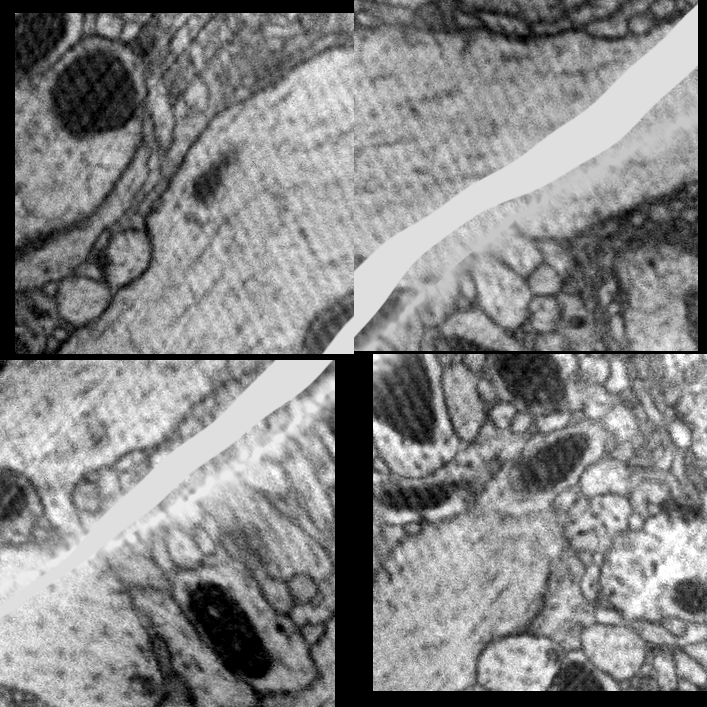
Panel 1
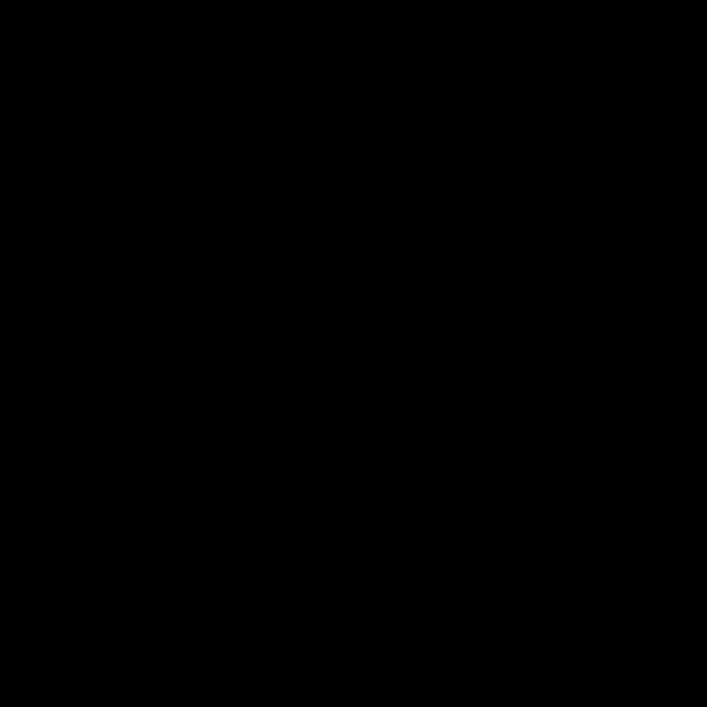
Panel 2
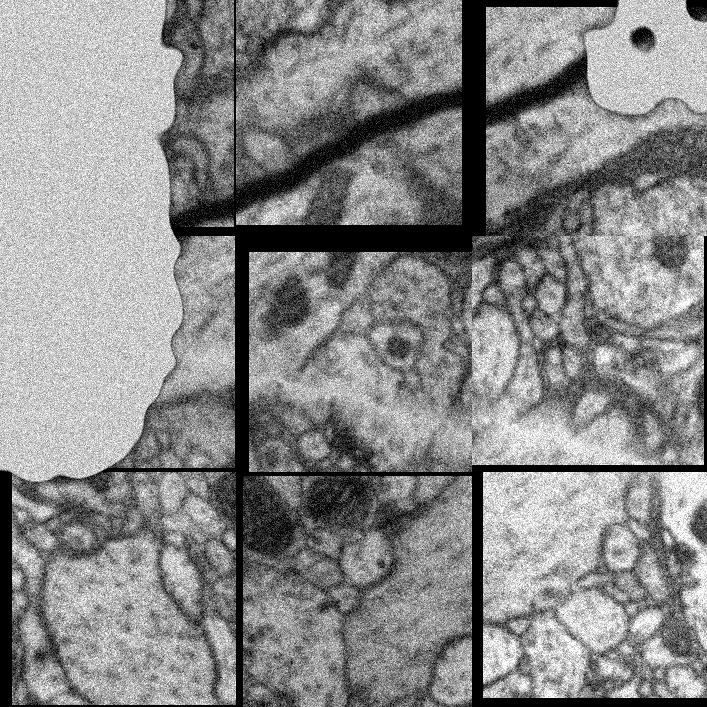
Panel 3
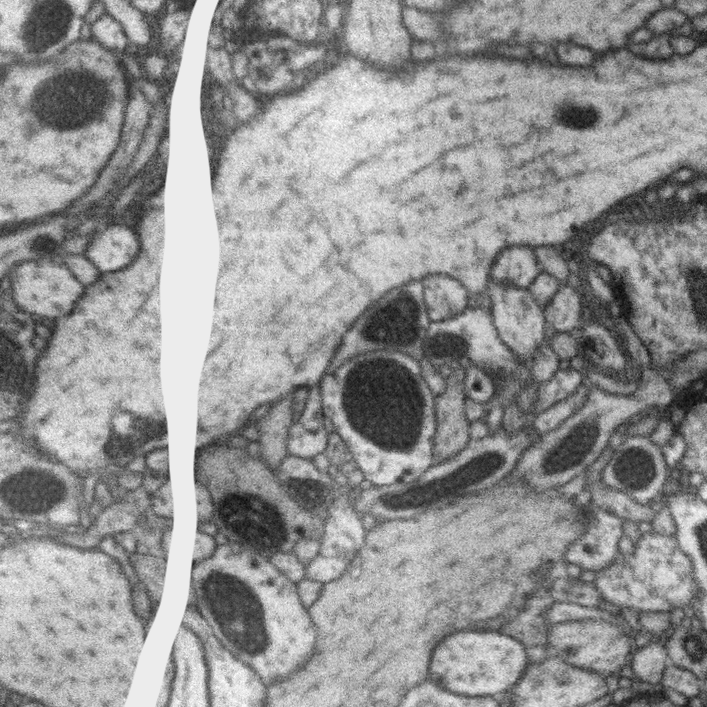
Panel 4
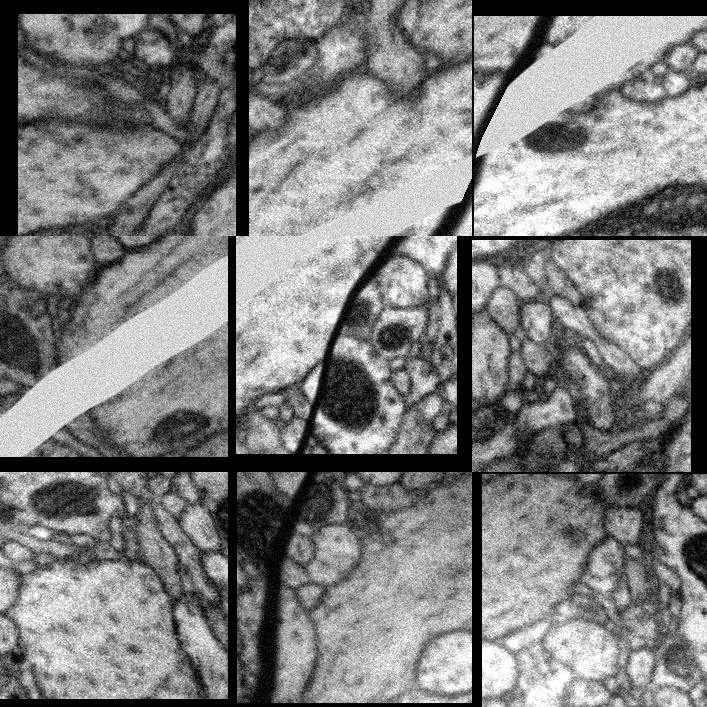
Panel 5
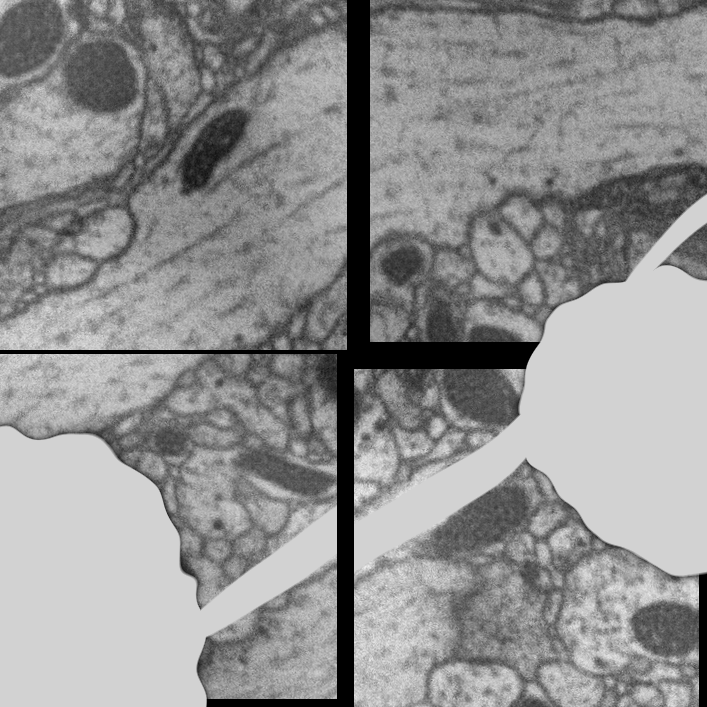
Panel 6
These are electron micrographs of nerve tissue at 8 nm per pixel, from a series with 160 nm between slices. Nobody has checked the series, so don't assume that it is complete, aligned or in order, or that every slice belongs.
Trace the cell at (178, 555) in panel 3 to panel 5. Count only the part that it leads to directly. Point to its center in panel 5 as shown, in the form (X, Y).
(214, 662)

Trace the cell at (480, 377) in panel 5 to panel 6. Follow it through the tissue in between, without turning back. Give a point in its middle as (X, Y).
(499, 254)

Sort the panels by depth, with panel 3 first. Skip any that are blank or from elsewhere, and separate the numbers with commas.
3, 5, 4, 1, 6

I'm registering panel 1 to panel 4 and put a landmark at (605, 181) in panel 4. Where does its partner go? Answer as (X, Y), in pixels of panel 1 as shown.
(605, 184)

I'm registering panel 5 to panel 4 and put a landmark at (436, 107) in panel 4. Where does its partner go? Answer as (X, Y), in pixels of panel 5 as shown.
(443, 96)

